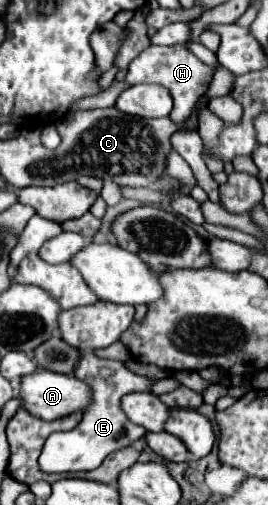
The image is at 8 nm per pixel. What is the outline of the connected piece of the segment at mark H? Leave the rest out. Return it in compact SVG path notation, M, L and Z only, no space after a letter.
M150 45L148 49L144 49L128 67L128 73L124 77L124 81L128 85L136 85L136 83L156 83L162 85L170 91L172 99L174 99L174 109L170 113L170 119L174 123L184 123L194 107L198 97L208 89L208 83L212 79L214 71L204 65L192 51L188 51L186 45L170 45L170 47L158 47L158 45Z

